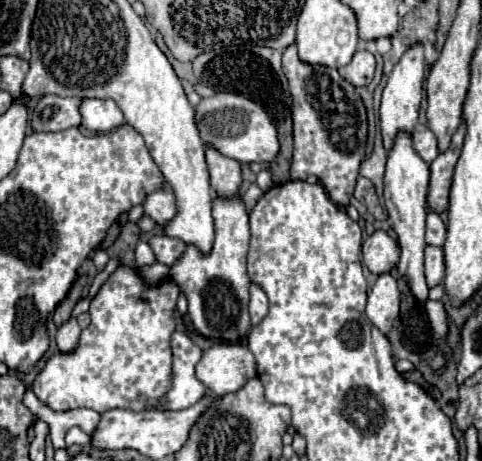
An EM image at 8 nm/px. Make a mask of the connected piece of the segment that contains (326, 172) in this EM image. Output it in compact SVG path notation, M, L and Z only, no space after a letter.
M290 44L282 52L282 66L290 82L294 120L294 158L290 176L292 180L306 180L310 174L318 176L328 196L336 204L348 206L358 180L358 166L364 158L368 136L364 104L356 88L348 84L336 68L302 62L298 58L296 44Z

